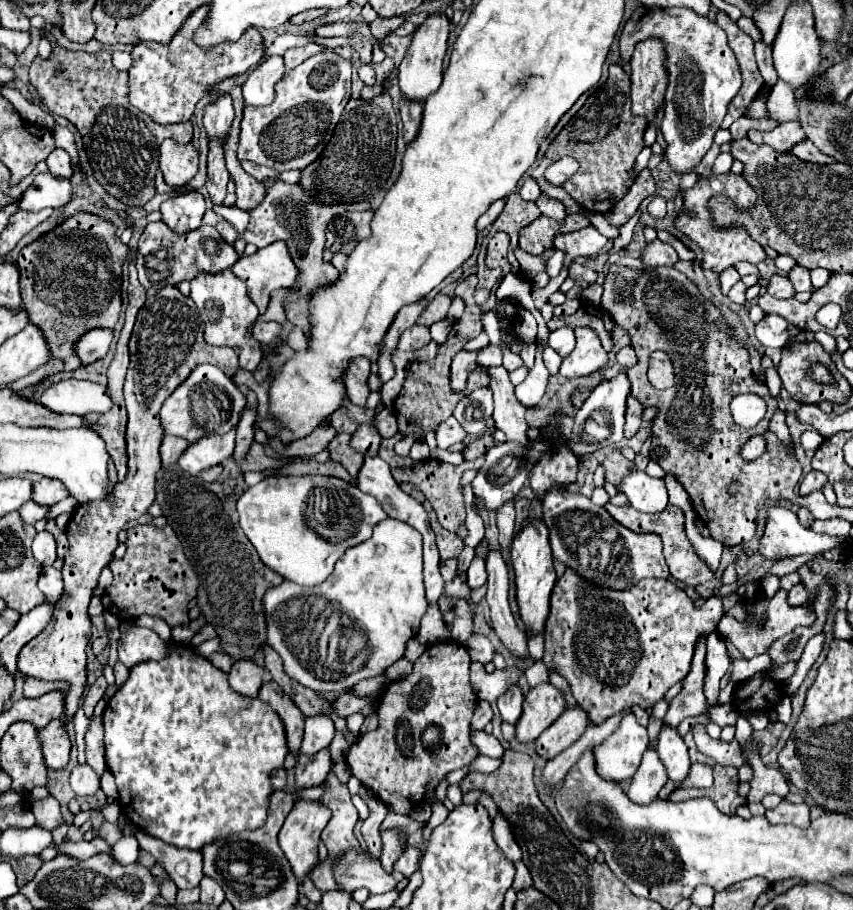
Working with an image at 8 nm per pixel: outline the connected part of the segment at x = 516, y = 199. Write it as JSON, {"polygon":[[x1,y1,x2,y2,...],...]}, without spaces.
{"polygon":[[512,192,510,196,508,196,508,200,506,200,506,206,504,206,504,210,502,210,502,214,496,218,495,222,492,225,492,228,490,229,489,233,486,236,486,239,483,241,478,258,480,258,480,254,484,252,484,264,485,264,485,242,487,239,489,240,491,238,491,232,494,231,502,231,506,232,508,236,510,237,510,251,512,249,512,245,518,245,518,235,519,231,524,228,524,226,527,226,528,224,531,224,536,218,538,218,541,215,540,210,538,210,538,206,534,204,534,202,526,202,526,200,522,200,516,192]]}

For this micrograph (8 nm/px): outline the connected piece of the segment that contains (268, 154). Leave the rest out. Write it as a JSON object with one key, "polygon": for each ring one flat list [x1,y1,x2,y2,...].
{"polygon":[[332,50,310,56,294,70,286,70,284,78,276,84,272,106,244,108,238,160,250,160,276,172,302,170,314,162,328,144,328,138,332,138,332,130,350,98,350,76,352,64]]}

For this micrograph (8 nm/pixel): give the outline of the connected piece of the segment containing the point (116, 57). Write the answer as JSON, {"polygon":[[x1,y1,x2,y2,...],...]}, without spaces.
{"polygon":[[115,51,112,55,114,66,121,71,128,71,132,65,131,54,125,51]]}

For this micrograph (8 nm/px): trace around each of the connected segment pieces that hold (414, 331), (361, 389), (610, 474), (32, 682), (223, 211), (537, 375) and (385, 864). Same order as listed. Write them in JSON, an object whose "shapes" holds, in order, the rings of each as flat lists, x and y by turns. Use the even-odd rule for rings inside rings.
{"shapes":[[[414,324,412,328,404,330,404,334,400,336,398,350,418,350,428,342,430,342,430,328]],[[364,356,354,358,346,372,344,372,344,384,346,384,346,392,350,396,350,400,354,404,364,406,366,404,366,396,368,392,368,376,370,376,370,360]],[[614,450,614,452,610,452,608,456,606,456,606,460,602,462,602,466,606,468,606,480,616,486,619,487,620,480,622,480,622,476,626,476,630,470,636,470,636,466,634,466,634,462,622,462,624,458]],[[26,678,24,684,24,696,28,698,38,698,50,690,62,690,66,688,66,682,44,682,44,680,36,680,36,678]],[[214,206,214,212,220,214,222,218,226,218,236,228,238,238,242,238,244,232,248,230,248,222,250,222,250,214,248,212,240,210,236,206,232,206,232,208,228,208,228,206]],[[538,342,538,350,536,350,536,362,534,362,534,368,528,372,528,376,524,378,522,384,516,386,516,398,522,406,534,406,546,392,546,386,548,386,548,368,544,366,542,362,542,354,546,350,546,344]],[[386,830,382,832,382,868,386,872,392,872,392,864,398,860,398,856,402,854,400,850,400,842,398,842,398,832,396,830]]]}

